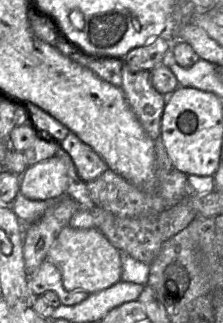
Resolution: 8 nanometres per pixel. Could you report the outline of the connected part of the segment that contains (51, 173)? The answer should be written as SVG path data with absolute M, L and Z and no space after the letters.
M54 156L28 167L20 176L19 193L29 200L48 200L66 194L68 176L64 160Z

